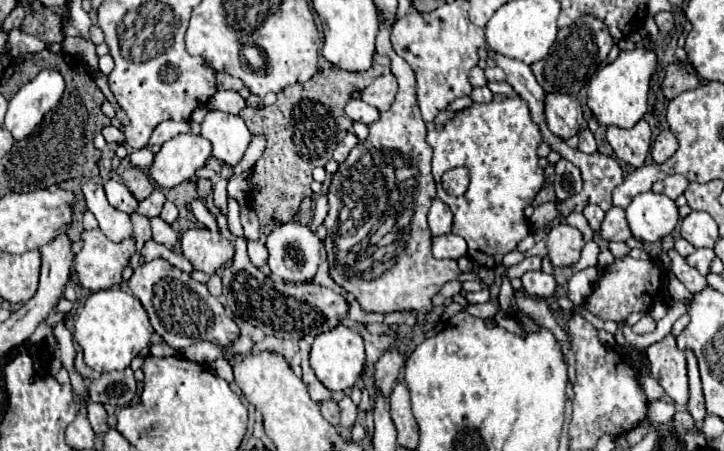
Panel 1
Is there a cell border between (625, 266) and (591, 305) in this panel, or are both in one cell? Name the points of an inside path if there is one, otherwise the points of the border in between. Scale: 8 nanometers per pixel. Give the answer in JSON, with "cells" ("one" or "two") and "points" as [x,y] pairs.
{"cells":"one","points":[[594,303]]}

